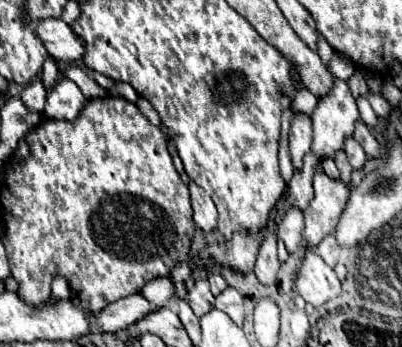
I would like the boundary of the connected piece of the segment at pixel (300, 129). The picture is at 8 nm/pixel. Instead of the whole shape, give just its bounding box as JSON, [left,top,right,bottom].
[288,114,312,172]

